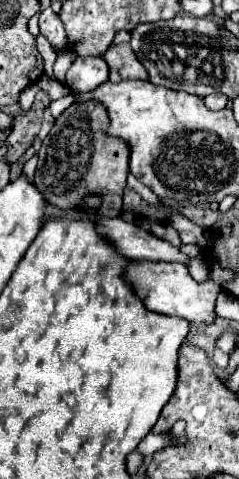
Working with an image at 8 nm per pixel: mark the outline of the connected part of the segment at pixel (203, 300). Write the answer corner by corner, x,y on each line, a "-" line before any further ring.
135,261
131,269
127,269
127,279
131,281
133,289
145,299
147,309
163,315
175,315
183,317
189,321
191,327
203,329
213,325
215,321
215,299
217,299
217,285
207,281
207,283
197,283
191,275
189,269
183,263
151,263
151,261

